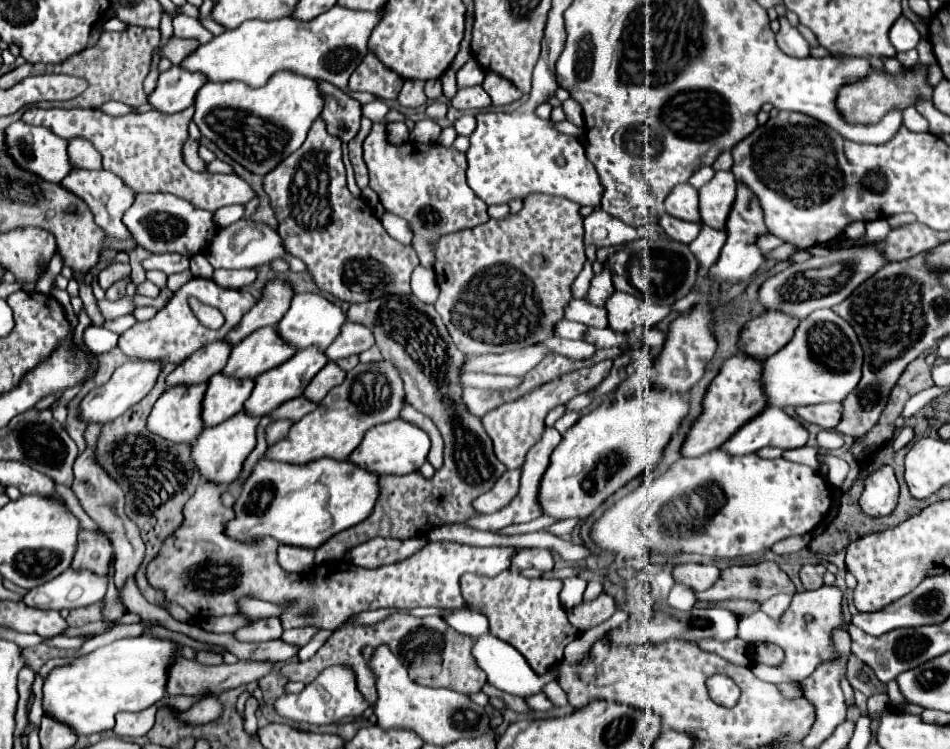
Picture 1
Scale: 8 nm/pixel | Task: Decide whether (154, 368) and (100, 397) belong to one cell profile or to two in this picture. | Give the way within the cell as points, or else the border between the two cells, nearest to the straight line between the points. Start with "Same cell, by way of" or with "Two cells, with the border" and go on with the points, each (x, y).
Same cell, by way of (126, 389)

